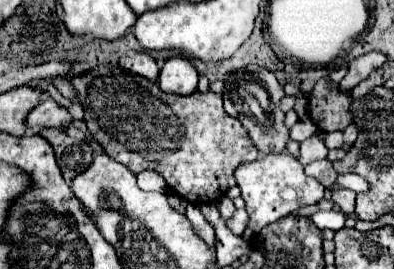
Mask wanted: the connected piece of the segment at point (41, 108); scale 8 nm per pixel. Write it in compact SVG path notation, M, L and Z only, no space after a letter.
M51 97L43 99L27 115L27 127L31 127L31 129L37 129L37 127L57 127L57 129L65 129L71 121L73 121L73 117L69 115L69 111L63 105L59 105L57 101L53 101Z

